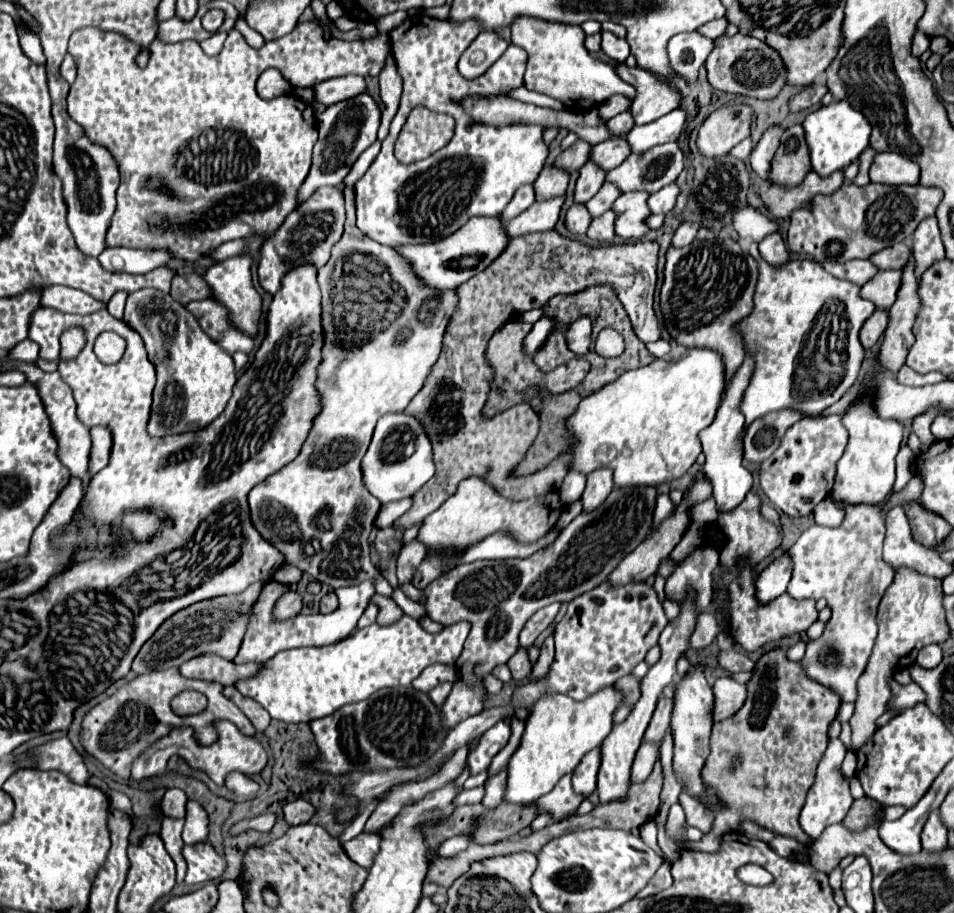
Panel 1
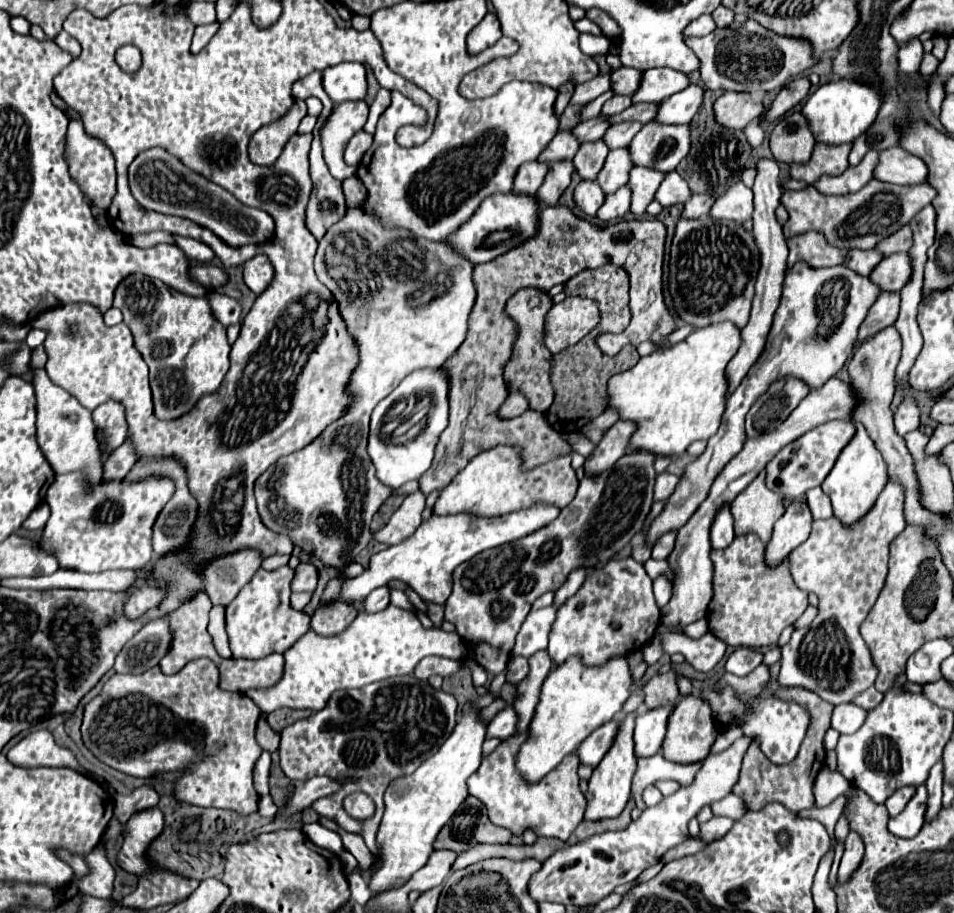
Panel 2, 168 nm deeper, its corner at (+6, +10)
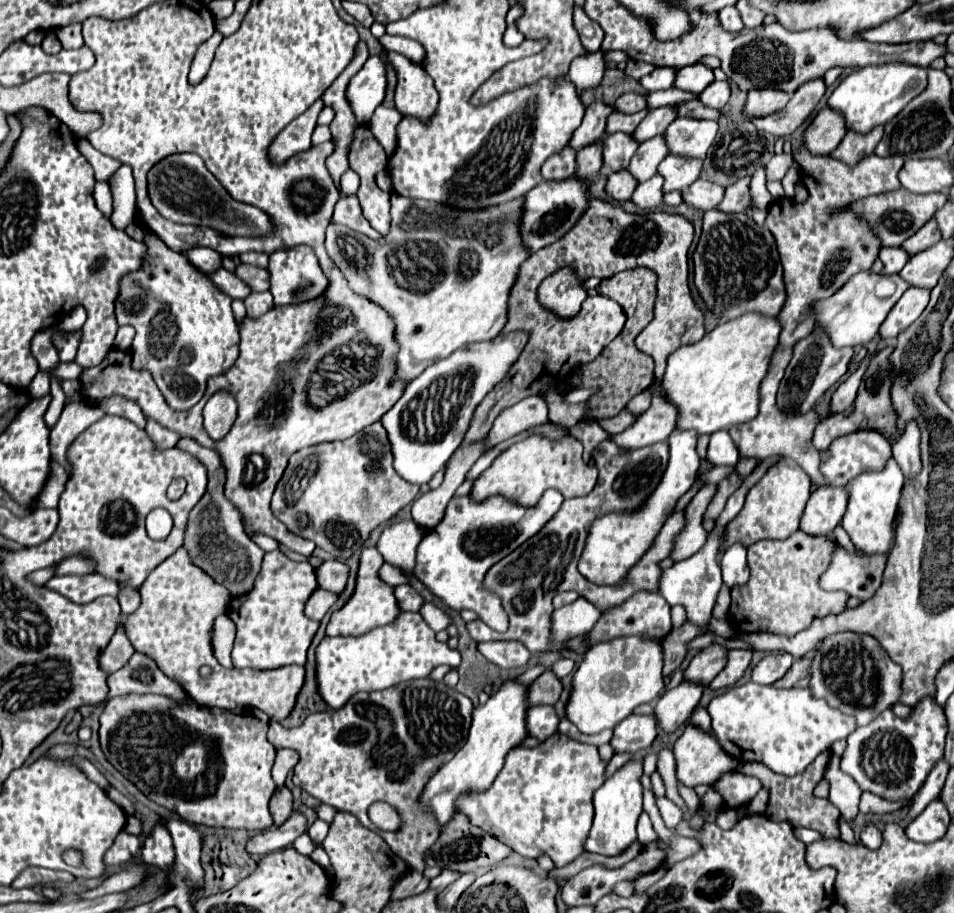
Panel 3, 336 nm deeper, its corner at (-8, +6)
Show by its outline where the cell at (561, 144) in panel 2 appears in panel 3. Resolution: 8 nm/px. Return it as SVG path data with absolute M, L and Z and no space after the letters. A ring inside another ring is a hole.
M592 102L588 108L586 108L586 114L584 114L584 120L580 124L580 128L574 132L572 140L570 140L570 146L574 150L580 150L596 140L600 140L604 136L604 130L606 130L606 118L608 114L614 112L614 106L608 106L604 102Z

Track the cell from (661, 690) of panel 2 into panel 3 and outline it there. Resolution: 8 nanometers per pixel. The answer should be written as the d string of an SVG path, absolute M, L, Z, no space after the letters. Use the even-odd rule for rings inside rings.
M712 644L692 658L688 670L684 672L684 678L690 682L710 684L718 676L718 672L724 670L726 662L728 662L728 650L720 644Z

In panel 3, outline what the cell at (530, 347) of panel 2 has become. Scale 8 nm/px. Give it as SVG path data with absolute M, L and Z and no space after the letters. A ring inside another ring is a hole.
M568 268L550 274L538 288L540 302L552 312L556 312L560 318L576 316L586 296L588 292L584 288L584 282L576 278L574 270Z

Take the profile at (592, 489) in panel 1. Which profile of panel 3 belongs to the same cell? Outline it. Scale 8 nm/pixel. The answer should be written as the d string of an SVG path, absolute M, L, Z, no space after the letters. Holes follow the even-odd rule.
M656 386L652 392L652 404L650 408L640 414L634 426L624 430L622 434L612 436L612 440L622 448L642 448L650 446L662 440L668 440L668 436L676 430L676 418L678 410L670 402L664 402L664 394L660 394L662 386Z

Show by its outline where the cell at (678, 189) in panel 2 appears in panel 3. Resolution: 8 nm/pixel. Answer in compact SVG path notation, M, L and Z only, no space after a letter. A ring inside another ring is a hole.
M698 178L694 184L690 184L684 192L682 198L688 206L694 206L698 210L712 210L722 202L724 196L724 186L716 182L708 182Z

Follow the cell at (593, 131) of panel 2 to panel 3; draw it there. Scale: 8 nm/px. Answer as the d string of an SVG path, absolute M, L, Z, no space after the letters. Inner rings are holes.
M646 108L642 112L636 112L636 114L620 114L620 112L614 110L608 116L608 126L606 126L608 134L612 134L612 132L628 132L628 134L632 134L636 130L636 126L644 120L644 116L648 114L648 110L650 108Z

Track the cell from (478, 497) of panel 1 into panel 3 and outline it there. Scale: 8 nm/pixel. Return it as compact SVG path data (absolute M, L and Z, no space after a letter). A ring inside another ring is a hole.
M530 434L504 450L494 464L476 478L470 494L476 500L502 494L514 502L520 502L522 506L534 506L546 488L558 490L564 498L586 496L596 486L596 478L598 470L594 464L584 462L582 442L578 438L568 434L560 440L550 440L542 434Z

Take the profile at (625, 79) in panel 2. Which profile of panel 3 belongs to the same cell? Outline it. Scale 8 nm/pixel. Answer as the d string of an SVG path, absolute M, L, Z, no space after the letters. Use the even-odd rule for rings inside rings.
M656 68L652 74L644 76L640 82L648 92L672 88L676 80L676 68Z

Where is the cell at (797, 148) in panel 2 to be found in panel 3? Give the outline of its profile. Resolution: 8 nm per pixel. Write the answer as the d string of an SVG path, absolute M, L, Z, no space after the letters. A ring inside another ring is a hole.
M824 106L806 128L804 146L808 146L808 150L818 156L830 154L842 142L846 132L848 130L844 130L844 118L840 118L840 114L836 114L836 110L830 106Z

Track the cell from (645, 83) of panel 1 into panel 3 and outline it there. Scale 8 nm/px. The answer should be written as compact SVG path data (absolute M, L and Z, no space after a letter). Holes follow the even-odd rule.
M698 62L692 66L684 66L676 74L676 88L686 90L686 92L696 92L700 94L708 84L714 82L714 72L706 64Z

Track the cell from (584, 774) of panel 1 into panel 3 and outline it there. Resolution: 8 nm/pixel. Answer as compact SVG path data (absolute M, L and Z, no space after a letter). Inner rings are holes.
M630 714L614 728L614 738L610 740L610 744L616 752L640 752L648 748L656 736L658 736L658 724L654 714Z

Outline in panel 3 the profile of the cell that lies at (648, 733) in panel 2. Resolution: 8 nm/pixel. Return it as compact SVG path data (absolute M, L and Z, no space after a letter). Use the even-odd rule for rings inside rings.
M684 680L676 688L664 692L656 704L658 726L664 732L674 732L680 724L684 724L692 710L698 706L704 688L704 684Z

